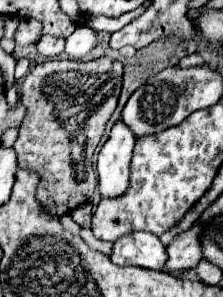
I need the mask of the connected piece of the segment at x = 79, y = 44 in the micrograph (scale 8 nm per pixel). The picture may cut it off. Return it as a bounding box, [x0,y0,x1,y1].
[65,26,97,58]

